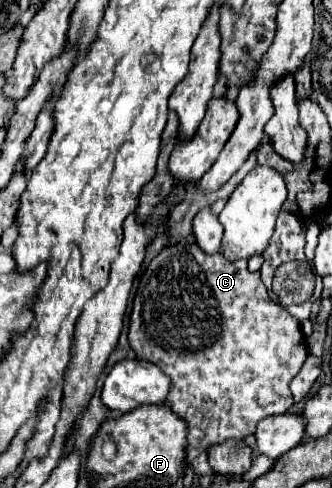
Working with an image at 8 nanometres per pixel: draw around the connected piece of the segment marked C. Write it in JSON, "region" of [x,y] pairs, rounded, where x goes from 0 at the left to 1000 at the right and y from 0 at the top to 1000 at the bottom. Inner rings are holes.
{"region":[[[569,498],[503,502],[425,564],[389,658],[389,703],[413,736],[473,748],[515,777],[497,822],[563,867],[575,916],[623,920],[684,900],[738,900],[786,859],[877,838],[870,785],[925,732],[919,686],[901,658],[810,613],[780,559],[756,559],[744,535],[684,535],[666,518],[617,523]]]}

